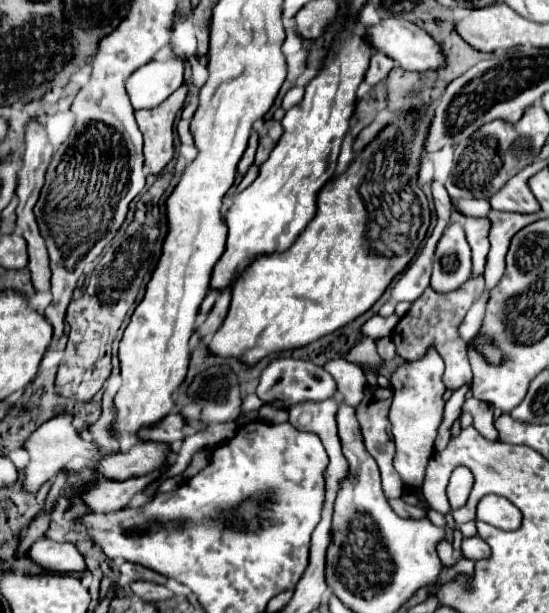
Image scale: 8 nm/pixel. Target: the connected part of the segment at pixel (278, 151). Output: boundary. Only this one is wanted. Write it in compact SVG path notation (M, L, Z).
M349 30L341 34L331 50L335 60L325 60L323 70L305 86L303 102L287 110L281 120L285 134L261 164L257 180L233 196L233 206L225 216L227 246L213 268L211 290L233 288L257 256L285 252L313 220L317 194L335 174L337 156L355 110L355 90L365 78L371 52L373 48L361 36Z

